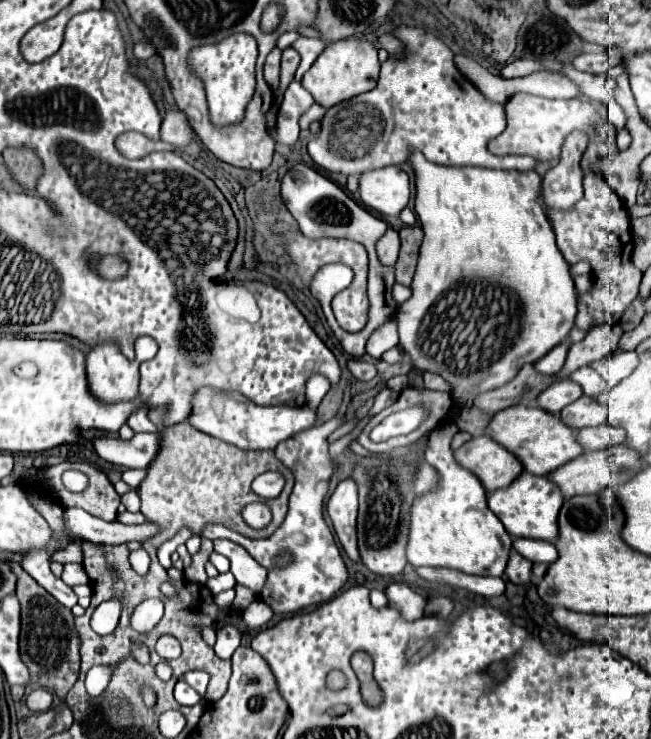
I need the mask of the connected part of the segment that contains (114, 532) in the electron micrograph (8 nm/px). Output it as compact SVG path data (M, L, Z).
M67 508L65 510L65 524L67 532L79 540L89 540L93 544L123 544L131 540L147 540L149 536L157 534L155 524L139 524L139 526L125 526L121 522L105 522L81 508Z

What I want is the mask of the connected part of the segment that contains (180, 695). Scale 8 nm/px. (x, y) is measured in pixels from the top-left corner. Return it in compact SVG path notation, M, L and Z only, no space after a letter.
M179 680L175 686L175 700L183 706L193 706L201 702L201 696L185 680Z

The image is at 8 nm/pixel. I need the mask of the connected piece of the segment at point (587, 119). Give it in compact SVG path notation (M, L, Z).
M525 92L513 94L505 102L507 128L501 136L489 142L493 154L527 154L535 160L553 160L559 158L563 146L563 128L569 134L571 130L583 130L587 134L595 132L599 120L597 110L583 100L549 100L543 96L533 96Z

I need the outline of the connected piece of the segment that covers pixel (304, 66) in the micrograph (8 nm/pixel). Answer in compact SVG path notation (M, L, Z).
M299 38L295 44L293 44L293 48L299 52L299 56L301 56L301 64L299 64L299 68L297 68L297 74L295 74L295 80L301 80L303 78L303 74L309 70L309 66L317 60L317 56L319 56L319 52L323 52L323 48L325 48L325 44L323 44L323 40L317 40L317 38Z

